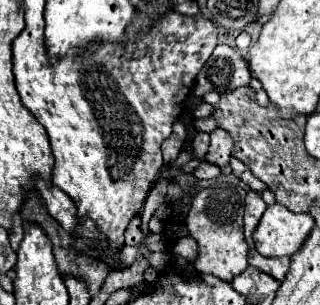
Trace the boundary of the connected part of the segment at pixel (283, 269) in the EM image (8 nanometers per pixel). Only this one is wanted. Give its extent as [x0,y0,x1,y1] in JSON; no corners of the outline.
[248,249,290,281]

